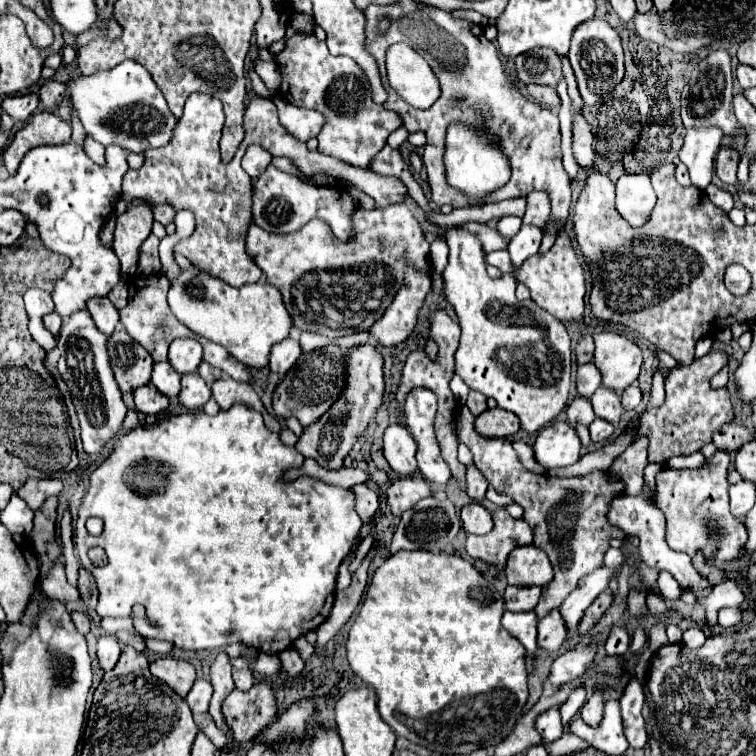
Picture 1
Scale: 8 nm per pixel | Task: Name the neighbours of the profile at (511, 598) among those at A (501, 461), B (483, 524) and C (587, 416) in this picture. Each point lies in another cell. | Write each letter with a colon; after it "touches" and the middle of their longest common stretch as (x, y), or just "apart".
A: touches (538, 599)
B: apart
C: apart

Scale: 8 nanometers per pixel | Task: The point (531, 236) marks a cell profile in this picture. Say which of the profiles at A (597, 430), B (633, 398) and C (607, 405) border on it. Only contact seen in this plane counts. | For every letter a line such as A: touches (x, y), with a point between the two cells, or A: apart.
A: apart
B: apart
C: apart

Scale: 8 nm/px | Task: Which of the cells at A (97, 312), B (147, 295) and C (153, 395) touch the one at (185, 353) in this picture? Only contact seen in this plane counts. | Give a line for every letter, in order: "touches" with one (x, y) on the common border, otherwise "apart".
A: apart
B: touches (173, 340)
C: apart

